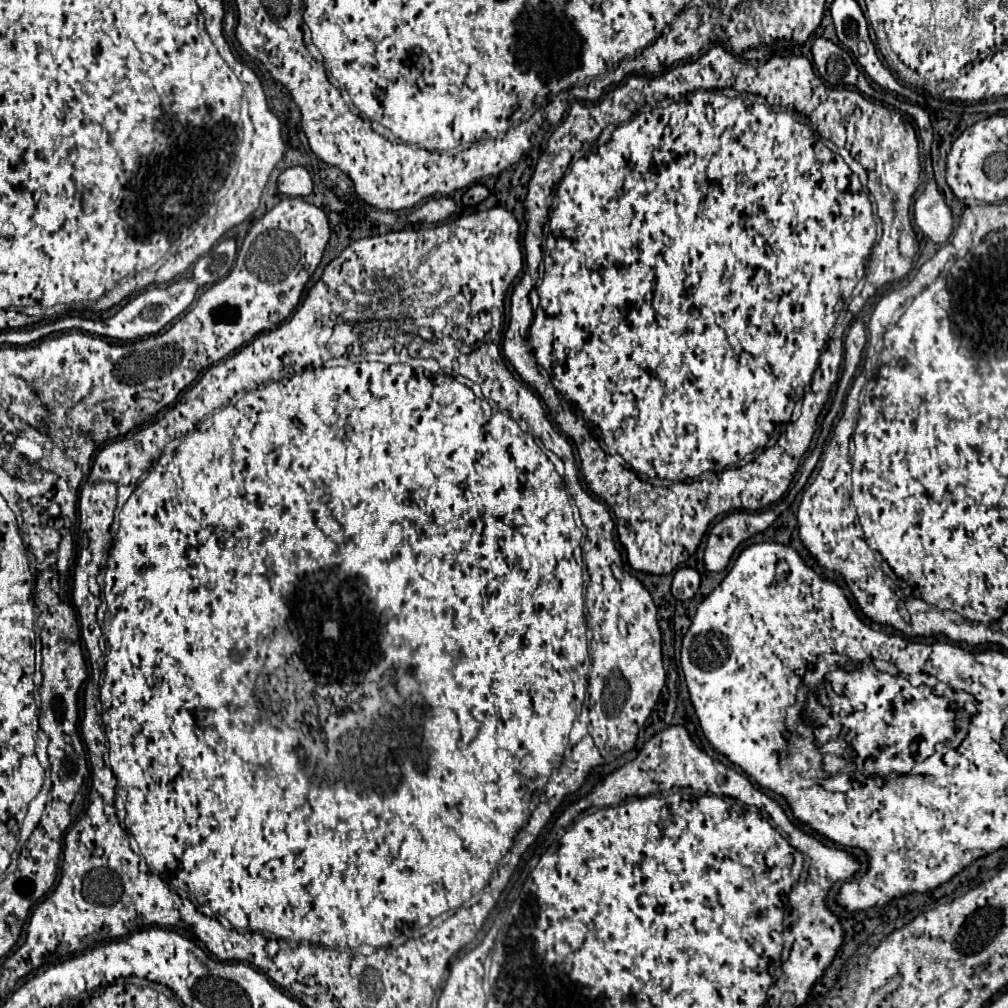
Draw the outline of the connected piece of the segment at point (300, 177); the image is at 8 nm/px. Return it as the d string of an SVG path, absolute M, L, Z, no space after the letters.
M302 166L286 168L278 176L278 190L286 196L302 196L304 198L304 196L312 194L312 178L310 178L308 170Z

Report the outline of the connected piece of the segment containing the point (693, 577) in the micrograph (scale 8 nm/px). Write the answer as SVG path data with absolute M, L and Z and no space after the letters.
M680 568L674 574L674 584L672 584L672 594L678 600L690 600L700 586L700 572L696 568Z

